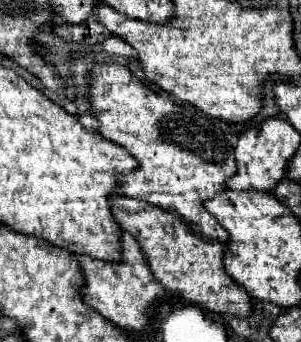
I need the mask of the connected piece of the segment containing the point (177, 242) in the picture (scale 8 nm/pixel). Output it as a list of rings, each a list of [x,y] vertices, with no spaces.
[[[112,195],[110,209],[120,227],[140,243],[154,279],[162,283],[168,293],[180,295],[184,301],[206,307],[214,313],[228,313],[234,317],[250,315],[250,295],[234,279],[230,279],[222,267],[224,243],[220,243],[218,239],[204,239],[190,233],[190,229],[180,217],[176,217],[176,213],[166,213],[164,209],[148,205],[134,197]]]

